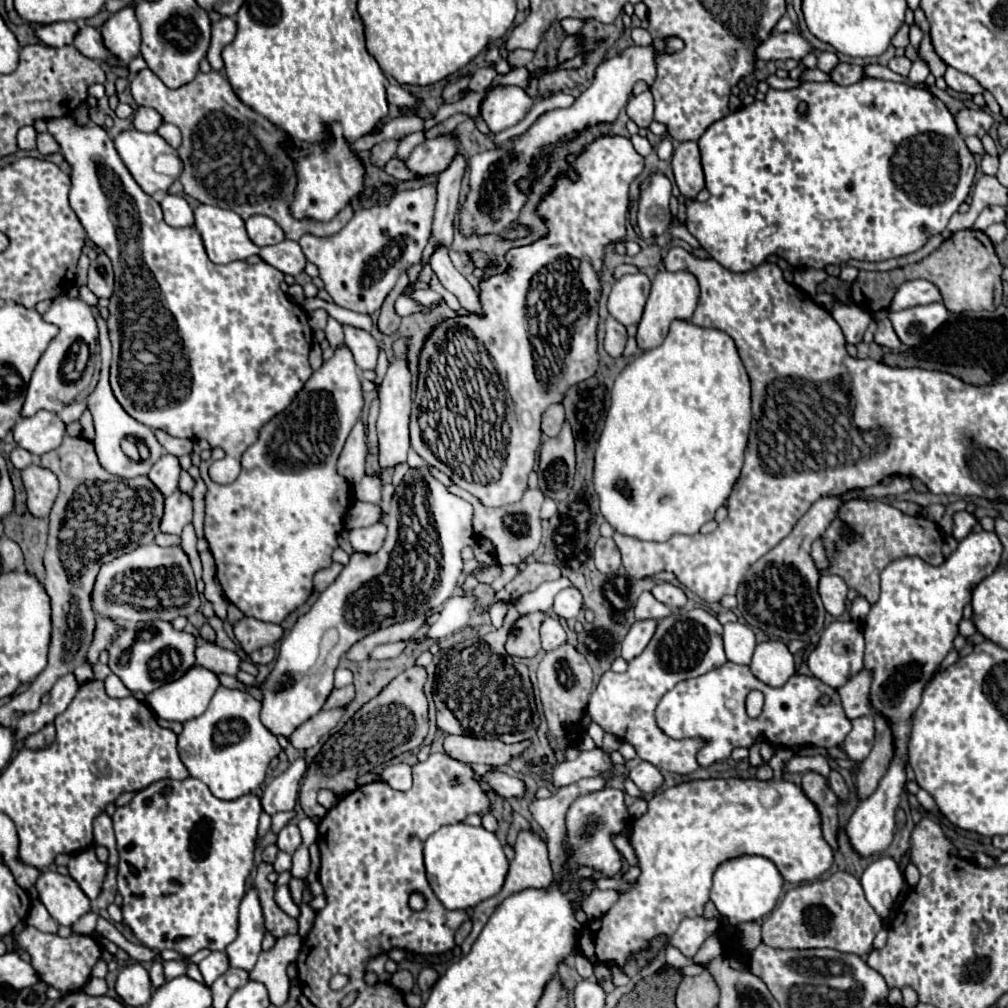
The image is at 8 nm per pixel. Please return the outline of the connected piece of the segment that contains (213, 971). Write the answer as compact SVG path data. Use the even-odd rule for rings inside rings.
M211 951L211 955L207 955L199 963L199 971L201 971L201 975L207 985L211 985L227 969L229 969L229 959L227 959L227 955L223 951Z

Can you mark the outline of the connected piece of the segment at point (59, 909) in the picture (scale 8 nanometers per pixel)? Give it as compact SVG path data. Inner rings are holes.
M45 871L37 879L39 899L59 925L73 925L81 915L91 911L89 897L69 875Z

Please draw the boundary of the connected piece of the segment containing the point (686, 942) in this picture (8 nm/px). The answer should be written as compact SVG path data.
M687 917L681 921L679 929L671 935L669 945L677 947L687 959L693 959L697 949L703 941L719 929L719 919L705 919L705 917Z

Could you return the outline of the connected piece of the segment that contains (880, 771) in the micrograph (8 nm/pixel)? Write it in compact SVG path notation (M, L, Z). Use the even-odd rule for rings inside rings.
M875 715L875 743L869 757L859 765L859 773L855 781L859 799L869 797L877 789L877 783L885 775L891 757L893 757L891 729L881 715Z

